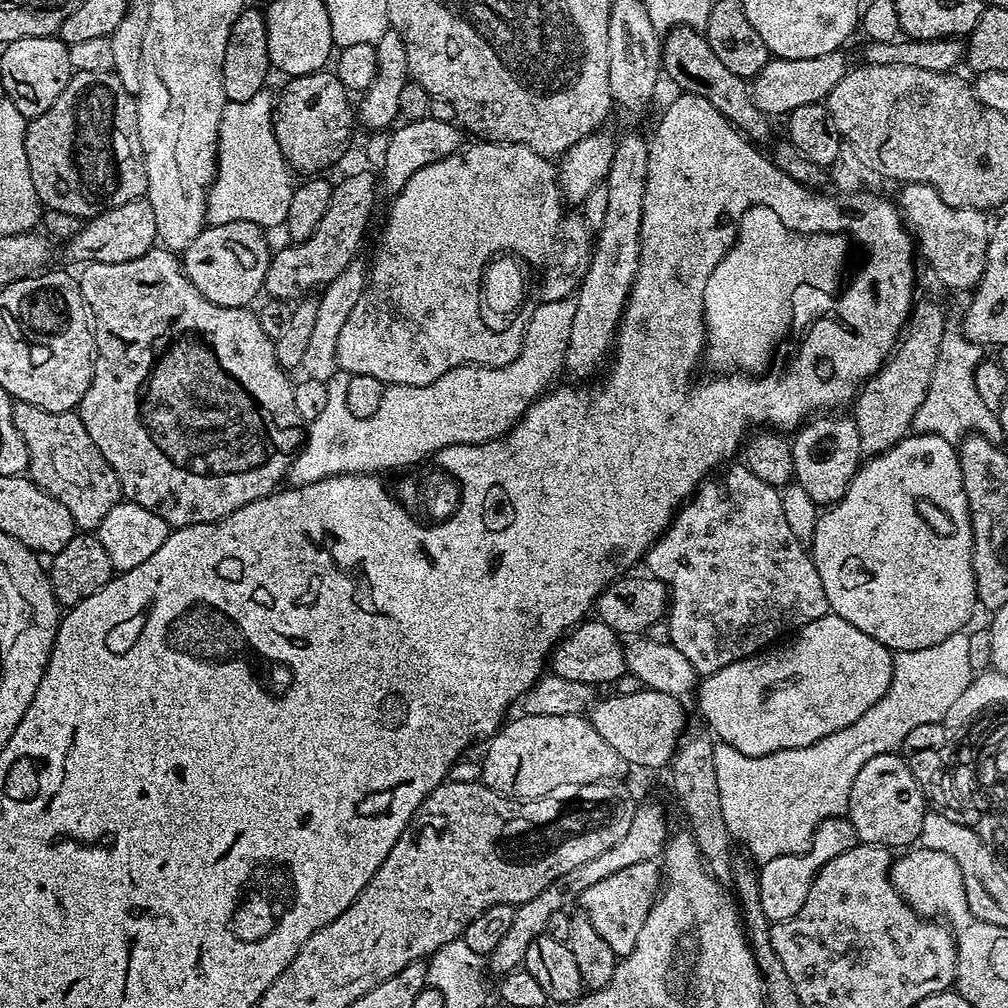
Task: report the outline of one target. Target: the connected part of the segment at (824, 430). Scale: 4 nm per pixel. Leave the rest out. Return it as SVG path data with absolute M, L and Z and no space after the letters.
M816 414L795 429L792 441L794 480L818 506L831 506L843 498L862 463L858 426L851 415Z

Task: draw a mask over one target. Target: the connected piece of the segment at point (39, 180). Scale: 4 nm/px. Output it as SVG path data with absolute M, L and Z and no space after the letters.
M73 71L66 90L58 94L54 106L50 106L46 114L38 114L27 121L25 148L41 204L64 216L91 218L114 206L141 199L148 191L142 138L138 138L136 98L122 86L115 71L100 74Z

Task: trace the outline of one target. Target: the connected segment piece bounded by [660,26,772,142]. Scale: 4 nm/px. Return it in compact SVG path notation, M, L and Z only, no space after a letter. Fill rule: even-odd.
M669 28L662 36L660 50L662 72L689 96L706 98L710 106L714 106L749 142L761 142L771 134L769 117L754 106L750 84L745 77L730 74L724 63L710 50L710 42L703 31L694 28Z

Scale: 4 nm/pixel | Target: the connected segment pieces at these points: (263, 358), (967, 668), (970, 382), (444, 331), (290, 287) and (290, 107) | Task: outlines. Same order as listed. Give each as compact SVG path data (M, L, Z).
M153 246L146 254L142 254L142 258L130 258L130 262L114 262L113 264L94 264L88 262L83 265L83 268L84 273L79 273L78 283L80 285L80 292L84 295L84 302L88 306L91 319L94 321L94 363L92 366L92 381L86 390L86 394L82 398L78 414L82 418L82 426L86 426L86 434L90 434L90 438L94 442L94 446L98 446L102 458L106 458L106 462L110 462L114 474L118 474L118 482L120 483L123 499L129 504L137 504L146 510L150 510L154 514L158 514L158 518L165 520L173 529L178 529L185 528L186 526L194 526L195 524L209 524L215 520L221 520L230 514L234 514L234 510L238 510L242 506L246 506L258 498L268 496L271 492L277 491L278 485L288 475L288 468L292 464L293 456L300 451L300 446L303 444L306 435L306 428L301 421L298 410L294 410L293 381L291 379L288 380L289 373L281 364L276 362L275 343L267 336L265 331L262 330L262 326L259 325L257 313L248 308L227 308L226 306L218 306L214 302L207 300L207 298L205 298L205 296L194 286L194 282L190 282L190 278L186 278L181 257L177 255L177 253L169 252L168 249L163 246Z
M967 631L956 632L950 638L943 639L936 646L923 647L922 650L895 653L892 661L891 684L883 698L878 702L874 702L874 706L870 706L870 710L866 710L866 714L862 714L862 718L858 718L858 722L854 722L834 734L826 734L826 738L822 738L810 746L787 748L786 750L778 750L774 754L766 754L765 756L747 756L738 750L734 750L734 746L717 743L714 747L714 770L718 770L718 794L722 794L722 818L726 818L726 826L733 841L739 847L741 844L749 852L745 853L756 862L765 862L783 855L802 855L807 852L812 844L814 830L823 820L829 820L835 816L844 816L847 813L848 803L850 802L850 786L854 786L855 776L857 776L858 771L861 770L866 762L870 762L870 758L877 757L878 754L897 753L903 747L907 734L910 734L910 731L914 730L915 727L929 722L937 724L948 716L950 707L954 706L956 699L966 690L966 686L969 685L974 675L974 669L972 669L972 644L968 635Z
M945 331L942 338L942 346L938 350L938 362L934 366L934 374L930 378L930 386L926 390L926 398L922 398L922 406L914 414L912 432L916 434L930 434L941 436L953 442L959 442L969 434L979 434L993 442L1001 439L1000 421L997 413L986 410L986 405L982 403L982 398L978 398L978 389L974 386L974 370L982 359L981 345L975 344L972 340L965 338L963 331Z
M472 142L472 145L461 147L459 152L450 154L438 162L430 162L430 166L422 166L402 190L391 197L392 205L388 208L388 217L384 220L384 233L380 236L380 245L376 248L376 257L370 260L370 271L367 273L367 284L361 298L354 305L354 310L342 330L339 331L336 348L336 363L343 371L354 375L370 374L385 384L405 384L406 386L426 386L434 383L442 374L451 368L459 368L462 364L481 364L487 368L501 368L514 358L518 358L520 344L524 341L525 325L512 324L501 330L497 336L484 336L484 328L480 325L482 315L481 277L485 265L497 254L511 254L519 258L525 265L543 265L549 259L554 248L556 228L560 225L562 215L562 193L558 183L558 172L551 159L539 156L525 144L490 144L487 142Z
M363 171L333 183L330 206L326 206L322 222L318 222L308 240L288 242L285 248L277 247L273 251L264 279L264 292L269 297L292 302L315 293L342 274L361 251L360 243L368 232L368 219L376 208L376 188L378 192L377 177L371 171Z
M321 70L312 72L309 76L293 76L288 85L281 90L274 104L274 123L276 125L276 141L278 150L282 150L284 160L293 173L320 174L323 168L328 168L348 148L348 139L352 136L352 120L354 124L354 104L351 104L350 93L342 86L335 71Z

